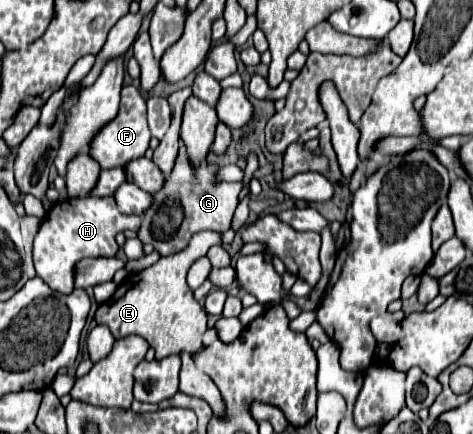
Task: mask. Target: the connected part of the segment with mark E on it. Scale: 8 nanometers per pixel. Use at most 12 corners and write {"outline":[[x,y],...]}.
{"outline":[[221,232],[193,234],[95,312],[115,338],[139,334],[157,358],[181,356],[179,392],[225,418],[195,366],[207,312],[185,276]]}

